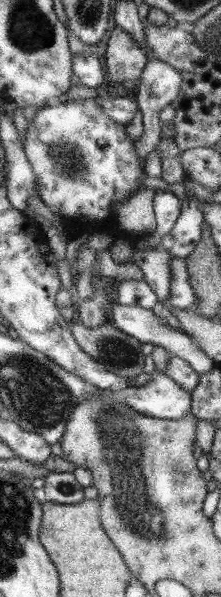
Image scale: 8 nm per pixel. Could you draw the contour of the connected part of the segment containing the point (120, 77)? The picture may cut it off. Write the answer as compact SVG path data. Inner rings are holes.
M117 25L106 49L107 73L113 85L139 79L148 61L147 53L140 50L140 44L132 33Z

